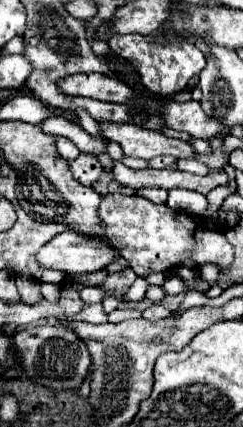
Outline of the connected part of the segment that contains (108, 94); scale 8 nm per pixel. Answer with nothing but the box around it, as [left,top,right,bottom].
[59,74,131,102]

